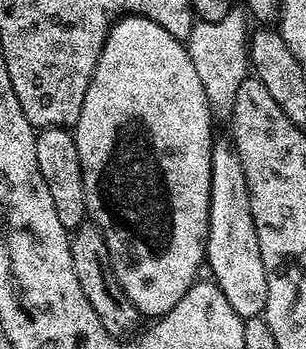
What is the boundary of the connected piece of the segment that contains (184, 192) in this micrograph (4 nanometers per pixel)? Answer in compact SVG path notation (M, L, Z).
M124 16L123 19L115 21L111 25L111 33L107 35L105 46L101 50L101 58L97 62L97 70L93 70L93 78L89 82L89 90L85 90L85 106L81 106L81 118L77 118L73 135L77 142L77 154L81 158L81 174L83 175L83 185L85 186L85 206L90 223L99 229L99 233L105 238L105 246L107 247L107 256L111 259L111 271L115 274L115 281L122 286L123 292L129 298L129 302L133 302L133 306L144 317L158 318L164 316L169 310L173 310L173 306L177 306L177 302L181 302L181 298L185 298L185 294L190 290L191 285L196 283L199 267L202 269L205 264L205 253L207 251L207 219L211 213L211 158L213 149L211 149L211 126L213 119L210 110L210 104L206 100L205 87L201 86L200 76L197 75L196 67L190 61L187 53L187 45L182 40L173 38L173 34L169 34L169 30L163 28L162 23L158 20L150 20L144 16Z

